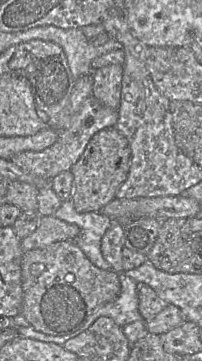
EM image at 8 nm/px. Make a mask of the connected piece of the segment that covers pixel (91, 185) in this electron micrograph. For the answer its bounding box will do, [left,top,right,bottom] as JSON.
[70,127,131,212]

